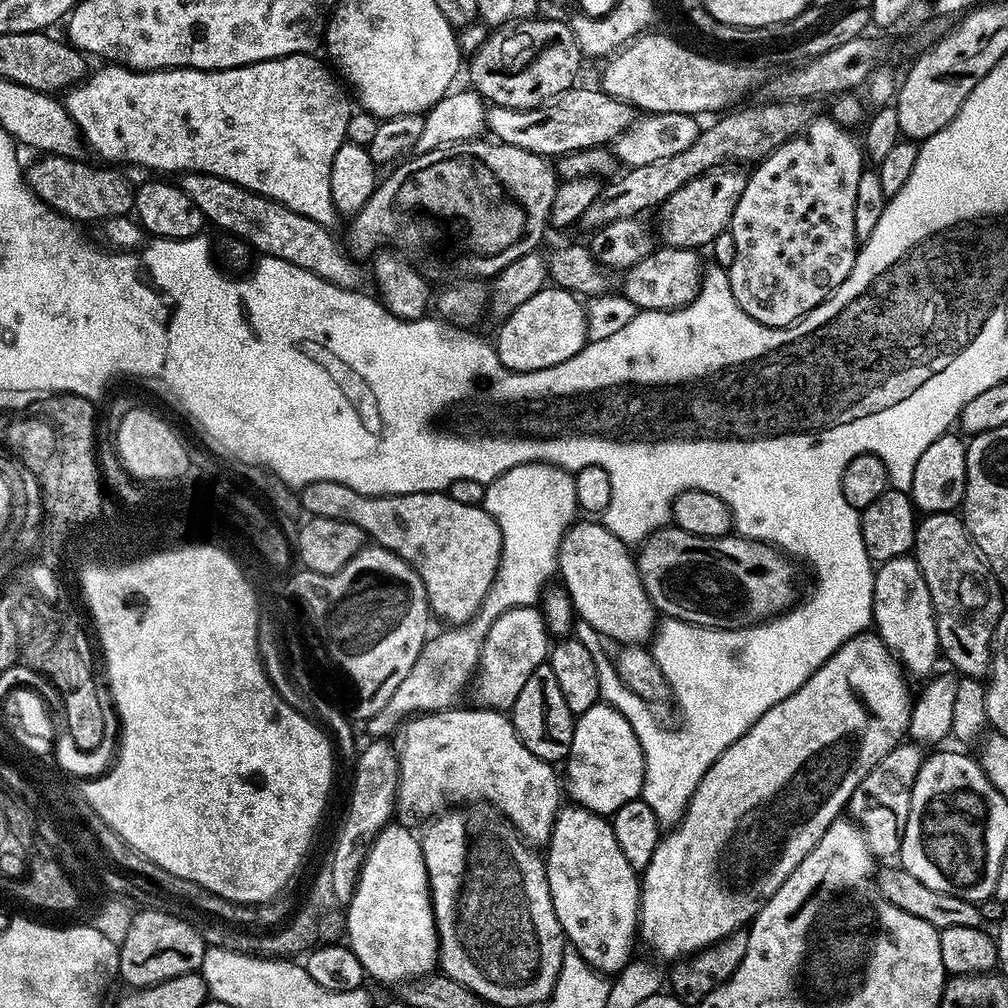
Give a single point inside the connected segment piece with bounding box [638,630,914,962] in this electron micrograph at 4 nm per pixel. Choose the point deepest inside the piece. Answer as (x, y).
(762, 806)

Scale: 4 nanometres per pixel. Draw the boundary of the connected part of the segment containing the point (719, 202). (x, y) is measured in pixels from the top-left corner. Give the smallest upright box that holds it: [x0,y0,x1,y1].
[658,166,747,249]

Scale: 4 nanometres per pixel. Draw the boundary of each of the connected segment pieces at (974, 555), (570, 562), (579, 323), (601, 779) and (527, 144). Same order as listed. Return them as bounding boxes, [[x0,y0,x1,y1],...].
[[914,511,1006,677],[558,518,658,645],[494,286,588,372],[566,702,644,818],[486,86,634,158]]

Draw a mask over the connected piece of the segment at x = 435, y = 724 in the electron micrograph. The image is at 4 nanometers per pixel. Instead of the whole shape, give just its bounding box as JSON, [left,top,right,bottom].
[394,707,562,845]

